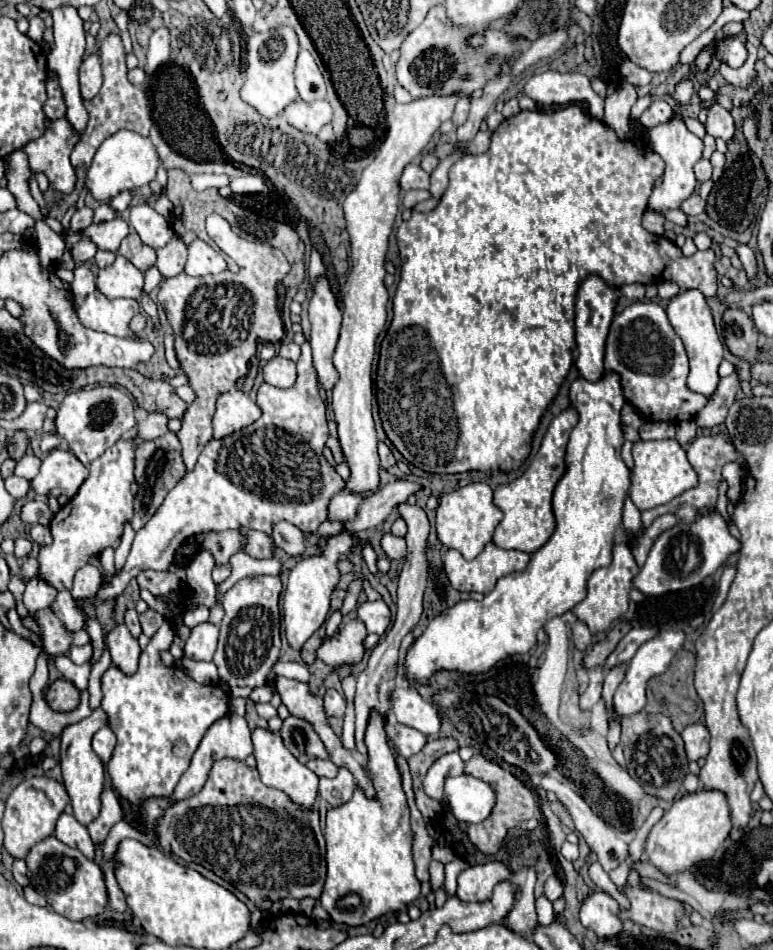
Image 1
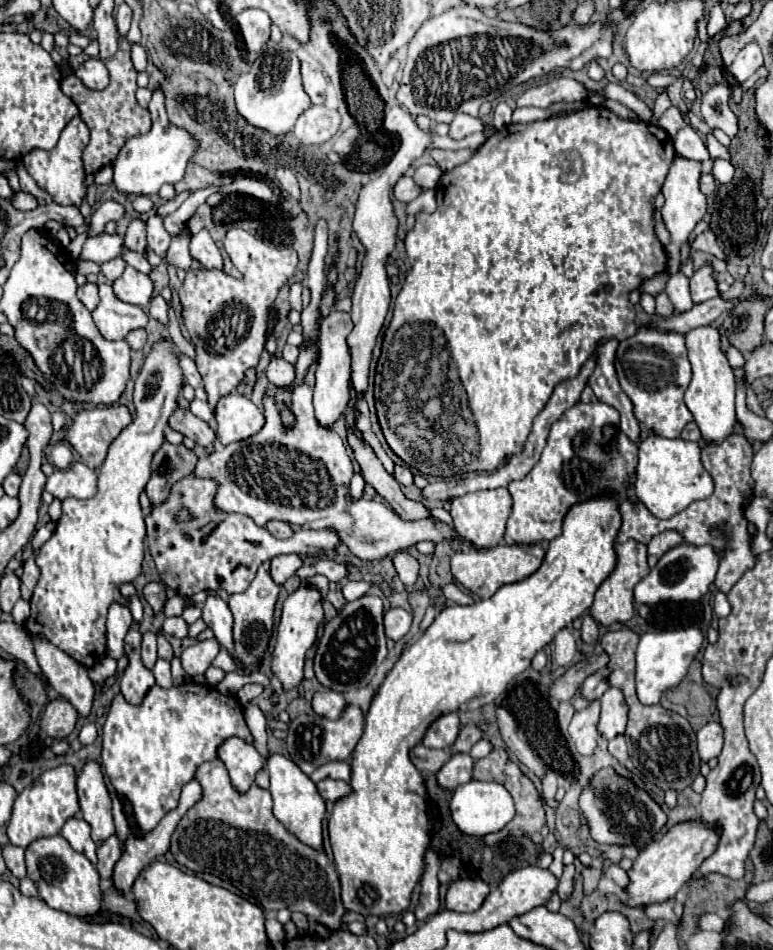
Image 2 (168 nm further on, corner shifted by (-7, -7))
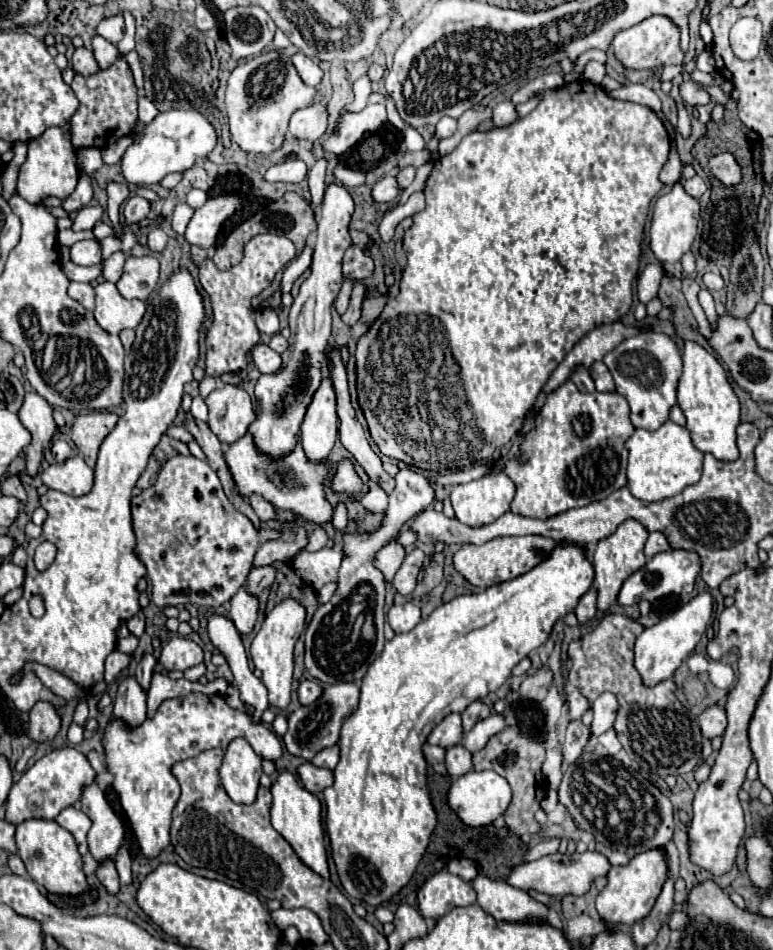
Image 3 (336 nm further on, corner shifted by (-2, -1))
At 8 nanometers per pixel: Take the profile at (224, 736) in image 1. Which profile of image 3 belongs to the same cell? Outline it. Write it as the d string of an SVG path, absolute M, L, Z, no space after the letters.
M242 737L232 741L226 749L220 781L234 803L254 803L260 787L262 775L262 759L250 749L250 743Z

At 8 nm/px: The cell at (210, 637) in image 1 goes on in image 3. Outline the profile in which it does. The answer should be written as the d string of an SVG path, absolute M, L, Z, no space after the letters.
M174 637L162 647L158 663L164 667L164 671L174 671L174 669L186 671L188 667L202 663L202 659L204 653L200 645L196 645L192 639L186 637Z

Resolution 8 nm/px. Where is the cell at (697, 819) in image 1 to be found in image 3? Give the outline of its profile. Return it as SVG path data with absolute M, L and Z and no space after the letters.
M652 849L650 853L640 853L626 867L612 867L608 873L606 887L596 897L598 915L602 917L606 927L610 929L618 929L620 925L632 927L634 923L642 921L654 907L656 897L666 881L666 873L668 869L664 861L664 853L660 849Z

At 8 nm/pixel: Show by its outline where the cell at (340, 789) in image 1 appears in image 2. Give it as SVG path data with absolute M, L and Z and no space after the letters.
M319 781L317 789L319 789L323 799L329 799L333 803L343 799L343 797L347 797L351 793L351 785L349 783L323 783L323 781Z

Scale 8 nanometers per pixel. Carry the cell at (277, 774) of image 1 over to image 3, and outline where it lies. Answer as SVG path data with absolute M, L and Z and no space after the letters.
M280 773L272 785L272 825L274 829L290 843L300 861L318 873L324 879L330 879L328 873L328 857L324 849L324 829L322 829L322 805L320 801L306 789L302 789L292 773Z

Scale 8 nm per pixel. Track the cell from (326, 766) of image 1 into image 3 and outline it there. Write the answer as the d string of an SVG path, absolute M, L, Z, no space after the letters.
M332 745L332 747L326 747L326 749L318 751L316 757L312 759L312 763L332 771L338 765L338 759L340 759L340 749L338 749L338 745Z

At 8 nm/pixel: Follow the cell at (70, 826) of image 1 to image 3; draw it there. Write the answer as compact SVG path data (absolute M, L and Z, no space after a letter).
M66 807L66 809L62 809L62 811L58 813L56 821L74 835L74 839L76 839L76 843L78 843L80 855L86 855L86 853L88 853L86 833L88 833L88 829L90 829L90 825L92 825L90 817L88 817L86 813L82 813L82 811L74 809L74 807Z

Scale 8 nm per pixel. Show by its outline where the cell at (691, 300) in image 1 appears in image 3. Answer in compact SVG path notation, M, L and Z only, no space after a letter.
M694 341L684 345L684 373L678 383L678 405L686 415L686 429L692 435L692 443L698 451L714 455L718 461L736 461L736 427L740 423L740 403L728 383L724 367L716 357Z

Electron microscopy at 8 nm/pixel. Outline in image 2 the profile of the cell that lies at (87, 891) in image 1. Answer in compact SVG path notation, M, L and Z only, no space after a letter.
M61 835L43 837L31 843L31 847L25 849L25 861L27 877L37 885L41 899L49 907L77 917L89 917L101 909L103 891L99 887L101 877L97 869L85 855L79 855Z

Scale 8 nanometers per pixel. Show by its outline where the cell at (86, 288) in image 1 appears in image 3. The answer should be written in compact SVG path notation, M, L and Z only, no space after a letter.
M70 283L68 295L76 299L80 305L84 305L88 311L94 309L94 289L90 283Z

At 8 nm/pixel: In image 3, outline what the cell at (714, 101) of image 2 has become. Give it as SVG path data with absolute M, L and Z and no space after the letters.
M684 81L680 85L680 97L690 105L690 107L696 107L696 105L706 105L710 101L710 95L706 93L706 89L694 81Z

